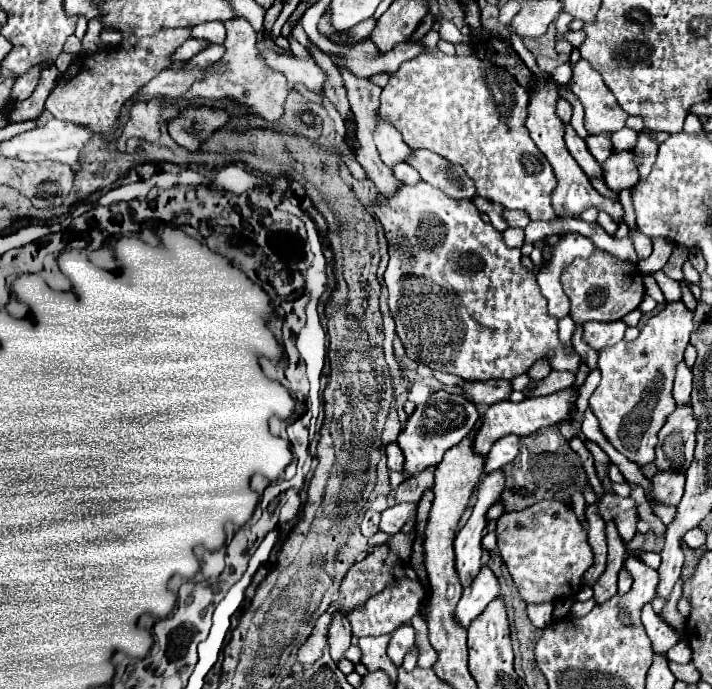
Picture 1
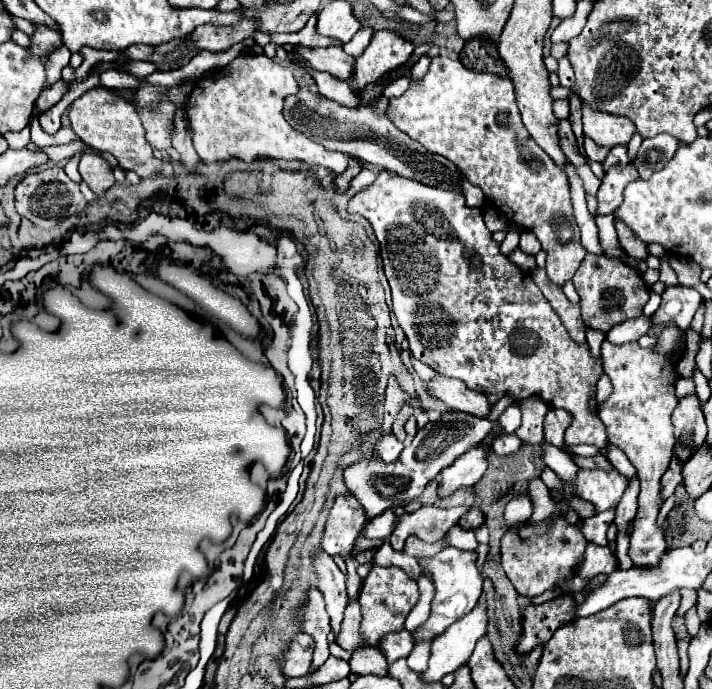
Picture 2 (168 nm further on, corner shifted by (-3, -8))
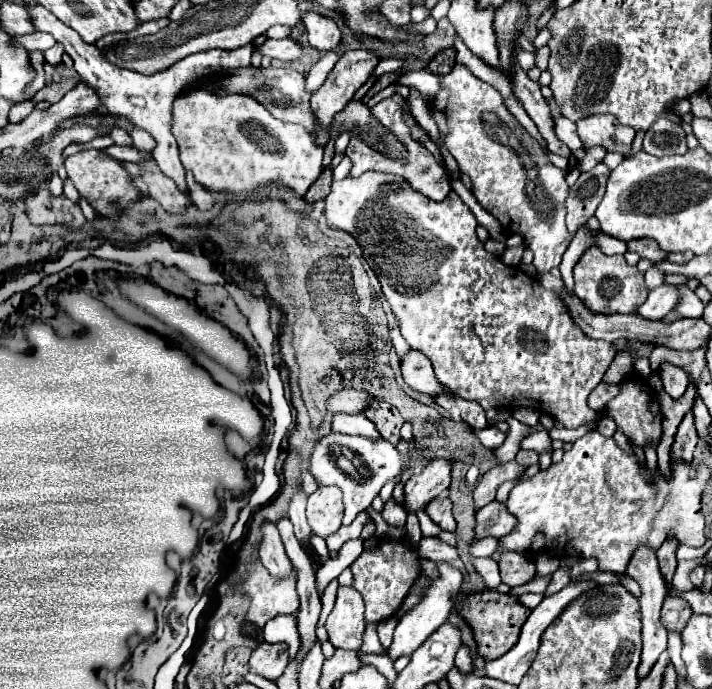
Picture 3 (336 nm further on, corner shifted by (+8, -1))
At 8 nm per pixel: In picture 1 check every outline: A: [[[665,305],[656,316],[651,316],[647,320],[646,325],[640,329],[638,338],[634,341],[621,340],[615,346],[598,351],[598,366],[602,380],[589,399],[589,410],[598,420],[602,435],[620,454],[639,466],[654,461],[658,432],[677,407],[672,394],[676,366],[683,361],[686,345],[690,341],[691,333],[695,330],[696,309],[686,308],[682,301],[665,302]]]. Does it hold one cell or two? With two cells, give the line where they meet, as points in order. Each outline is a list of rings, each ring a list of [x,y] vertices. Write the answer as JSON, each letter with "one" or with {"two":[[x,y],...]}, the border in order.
{"A":"one"}

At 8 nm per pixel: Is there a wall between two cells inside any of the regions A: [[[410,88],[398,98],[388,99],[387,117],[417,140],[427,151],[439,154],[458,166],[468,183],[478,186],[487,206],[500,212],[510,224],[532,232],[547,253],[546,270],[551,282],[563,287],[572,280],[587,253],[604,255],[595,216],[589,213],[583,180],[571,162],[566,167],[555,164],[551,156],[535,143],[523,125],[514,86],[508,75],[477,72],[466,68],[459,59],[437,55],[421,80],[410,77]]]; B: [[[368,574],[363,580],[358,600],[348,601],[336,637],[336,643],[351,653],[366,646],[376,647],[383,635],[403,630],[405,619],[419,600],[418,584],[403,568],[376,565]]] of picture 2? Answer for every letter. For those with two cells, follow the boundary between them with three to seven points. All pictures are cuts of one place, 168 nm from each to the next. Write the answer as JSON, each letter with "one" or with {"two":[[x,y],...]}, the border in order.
{"A":{"two":[[564,167],[563,171],[567,176],[573,215],[580,231],[580,243],[587,252]]},"B":{"two":[[358,600],[361,612],[360,631],[367,645]]}}

